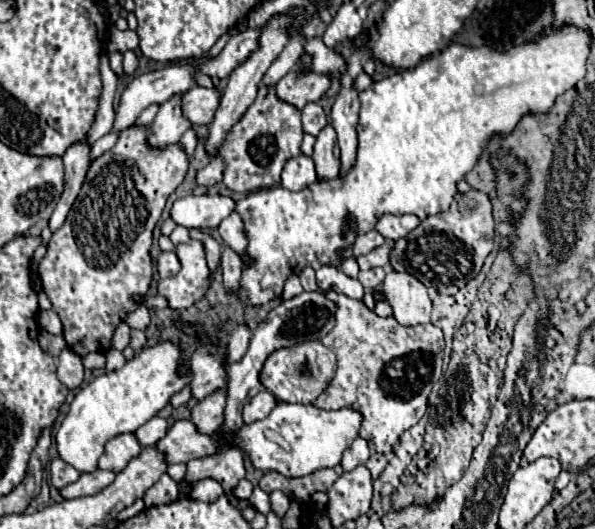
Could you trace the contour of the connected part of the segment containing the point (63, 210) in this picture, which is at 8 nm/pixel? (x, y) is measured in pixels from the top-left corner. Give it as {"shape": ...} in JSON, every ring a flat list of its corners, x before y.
{"shape":[[82,139,82,141,72,143,66,149,66,153,62,155,64,167,66,167,66,177,64,177,66,185,64,185,64,193,62,193,62,197,60,197,56,209,54,209,52,217,50,217,50,225,48,227,50,227,52,233,62,227,70,207,74,205,74,201,78,197,78,191,80,191,80,187,82,187,82,183,86,179,90,163,92,163,90,149,92,149,92,145,86,139]]}

